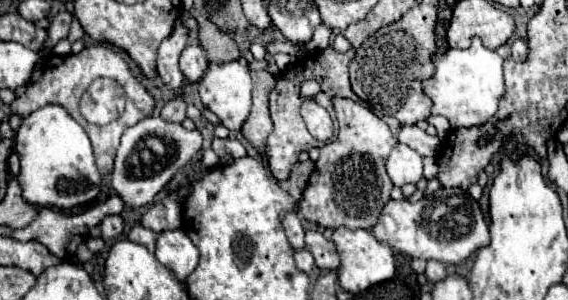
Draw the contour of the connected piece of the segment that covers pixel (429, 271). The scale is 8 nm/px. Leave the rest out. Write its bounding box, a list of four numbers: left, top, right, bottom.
[425,261,447,283]

